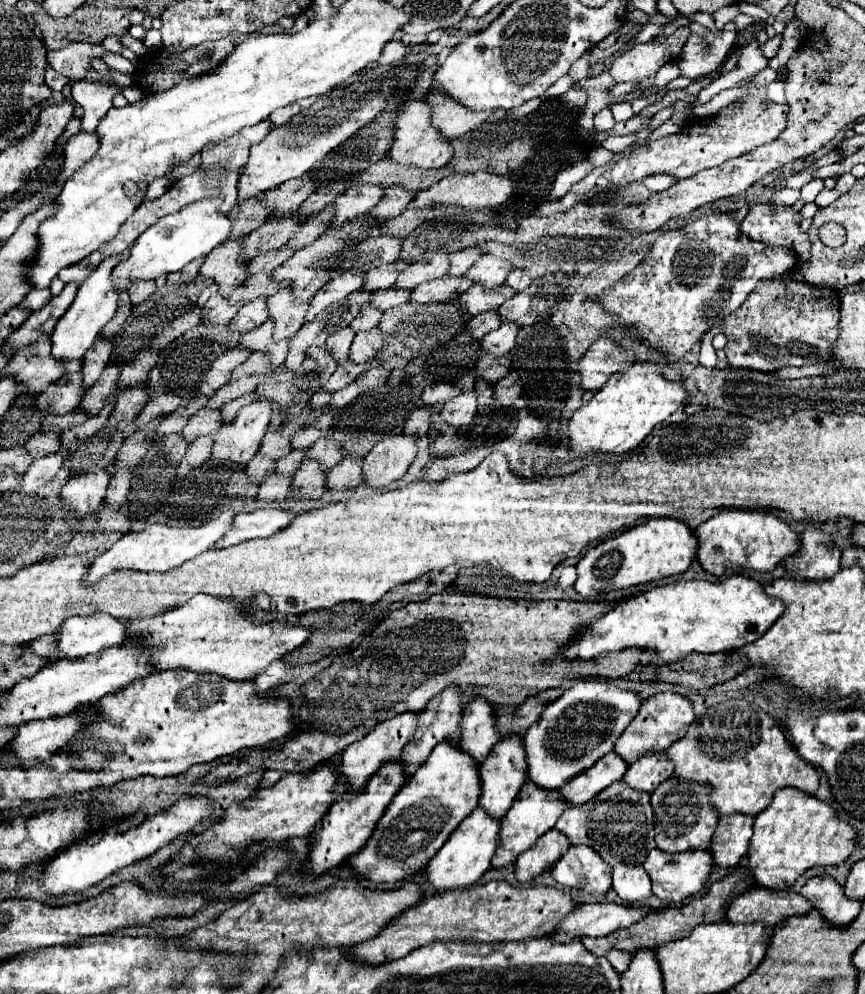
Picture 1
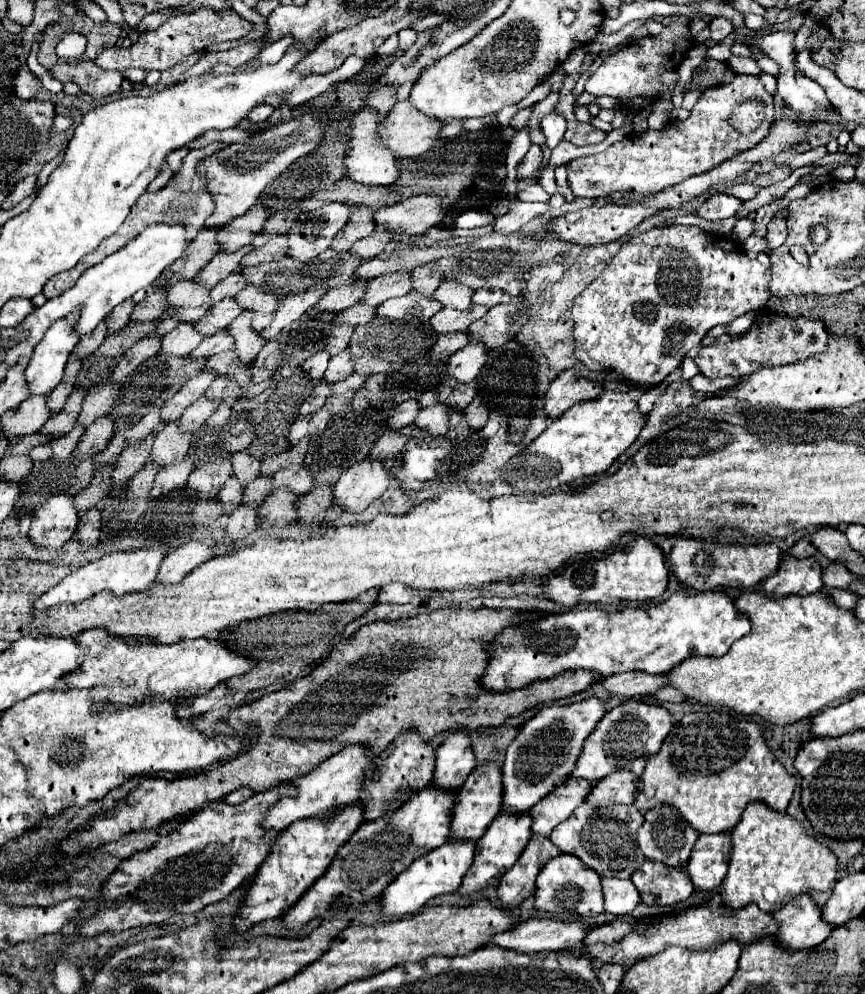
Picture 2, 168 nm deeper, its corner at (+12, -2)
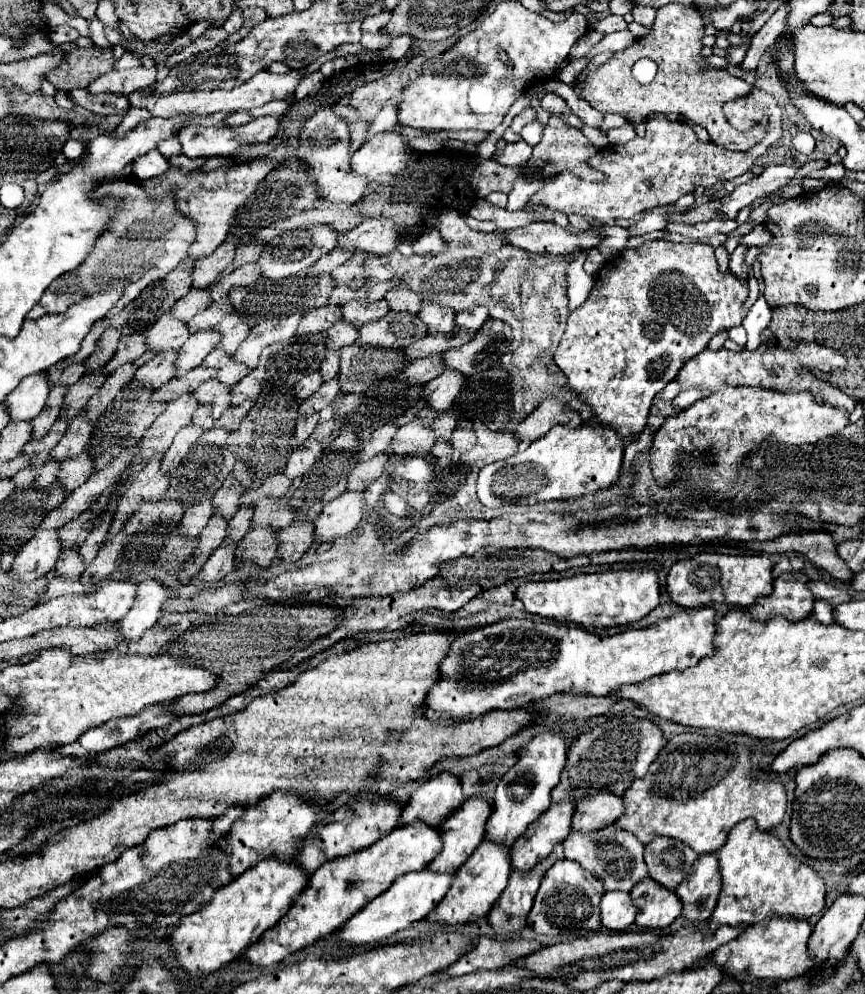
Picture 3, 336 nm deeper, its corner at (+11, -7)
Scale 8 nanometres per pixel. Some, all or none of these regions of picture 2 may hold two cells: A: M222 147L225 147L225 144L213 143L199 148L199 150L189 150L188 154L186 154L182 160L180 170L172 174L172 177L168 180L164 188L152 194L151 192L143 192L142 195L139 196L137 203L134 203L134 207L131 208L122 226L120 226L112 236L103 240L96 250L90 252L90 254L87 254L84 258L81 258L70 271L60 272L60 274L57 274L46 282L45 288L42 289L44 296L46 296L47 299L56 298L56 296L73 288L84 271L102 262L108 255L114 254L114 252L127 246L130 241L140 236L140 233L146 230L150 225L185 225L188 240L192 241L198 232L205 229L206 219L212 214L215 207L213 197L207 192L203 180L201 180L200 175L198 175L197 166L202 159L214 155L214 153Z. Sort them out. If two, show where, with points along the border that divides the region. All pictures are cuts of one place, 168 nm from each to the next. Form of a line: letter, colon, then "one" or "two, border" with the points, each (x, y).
A: one

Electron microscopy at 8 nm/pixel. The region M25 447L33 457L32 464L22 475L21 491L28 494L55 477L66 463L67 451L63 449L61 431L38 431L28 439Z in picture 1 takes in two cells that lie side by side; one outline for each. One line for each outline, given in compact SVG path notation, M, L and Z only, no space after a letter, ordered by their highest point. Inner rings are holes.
M38 431L28 439L25 447L33 459L59 452L64 448L61 431Z
M66 449L42 456L42 458L33 459L30 467L27 467L22 475L21 491L25 494L36 492L38 486L46 484L48 480L55 477L55 474L59 471L58 469L63 466L63 463L66 463L66 460Z

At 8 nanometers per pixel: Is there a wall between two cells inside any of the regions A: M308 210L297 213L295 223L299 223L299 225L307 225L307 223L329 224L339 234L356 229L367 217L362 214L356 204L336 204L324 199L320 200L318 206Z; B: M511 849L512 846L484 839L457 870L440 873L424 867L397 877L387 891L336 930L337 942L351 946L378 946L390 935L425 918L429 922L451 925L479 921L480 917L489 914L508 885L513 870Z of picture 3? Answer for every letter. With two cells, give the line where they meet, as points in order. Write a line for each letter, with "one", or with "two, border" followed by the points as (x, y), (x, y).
A: one
B: two, border (456, 870), (455, 876), (445, 895), (426, 918)

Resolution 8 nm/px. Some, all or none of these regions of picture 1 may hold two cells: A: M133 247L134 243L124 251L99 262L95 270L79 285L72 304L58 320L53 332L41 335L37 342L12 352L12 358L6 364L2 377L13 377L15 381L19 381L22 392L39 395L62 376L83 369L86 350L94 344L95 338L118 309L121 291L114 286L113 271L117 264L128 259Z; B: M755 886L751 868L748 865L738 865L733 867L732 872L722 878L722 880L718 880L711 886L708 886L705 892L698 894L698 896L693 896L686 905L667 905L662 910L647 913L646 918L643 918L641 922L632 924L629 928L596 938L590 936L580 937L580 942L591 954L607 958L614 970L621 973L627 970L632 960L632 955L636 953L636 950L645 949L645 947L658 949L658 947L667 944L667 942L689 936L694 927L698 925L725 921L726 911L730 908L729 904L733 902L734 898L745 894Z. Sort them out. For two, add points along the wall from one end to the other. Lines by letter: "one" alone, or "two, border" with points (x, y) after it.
A: two, border (51, 334), (52, 353), (63, 362), (65, 374)
B: two, border (632, 953), (625, 949), (611, 948), (605, 956)

